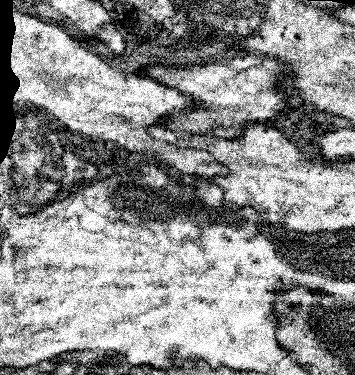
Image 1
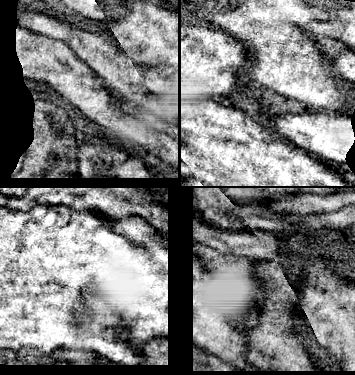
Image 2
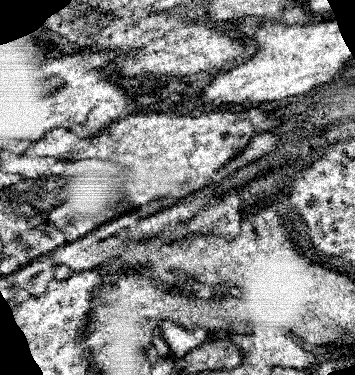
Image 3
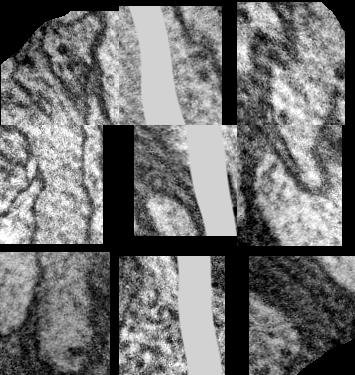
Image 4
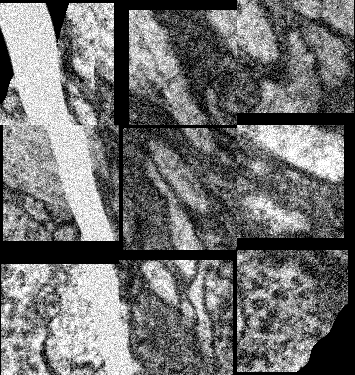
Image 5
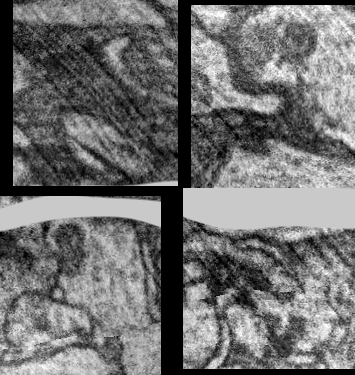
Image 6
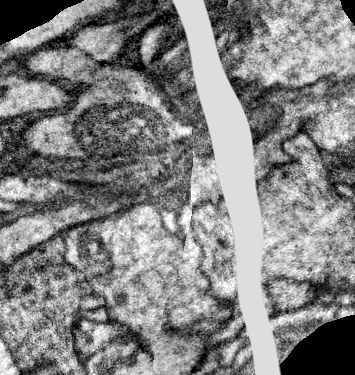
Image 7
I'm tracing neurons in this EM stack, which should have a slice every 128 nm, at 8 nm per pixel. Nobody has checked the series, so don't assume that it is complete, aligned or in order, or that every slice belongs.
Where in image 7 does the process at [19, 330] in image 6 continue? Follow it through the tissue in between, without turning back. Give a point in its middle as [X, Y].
[88, 339]

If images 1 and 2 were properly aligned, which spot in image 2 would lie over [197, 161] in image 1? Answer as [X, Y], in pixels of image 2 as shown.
[192, 145]

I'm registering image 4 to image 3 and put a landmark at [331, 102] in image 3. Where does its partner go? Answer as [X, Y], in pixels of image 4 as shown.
[327, 320]

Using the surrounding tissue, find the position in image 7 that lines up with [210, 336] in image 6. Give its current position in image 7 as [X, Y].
[231, 304]

